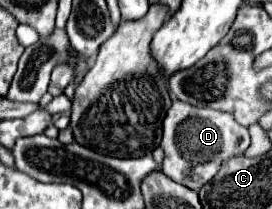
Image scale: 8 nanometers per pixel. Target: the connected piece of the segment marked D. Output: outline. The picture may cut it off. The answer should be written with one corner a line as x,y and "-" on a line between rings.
173,100
169,112
165,114
161,148
165,152
163,172
171,180
199,192
201,186
207,184
219,172
225,160
239,156
249,148
249,130
237,124
233,114
229,112
197,108
181,100

